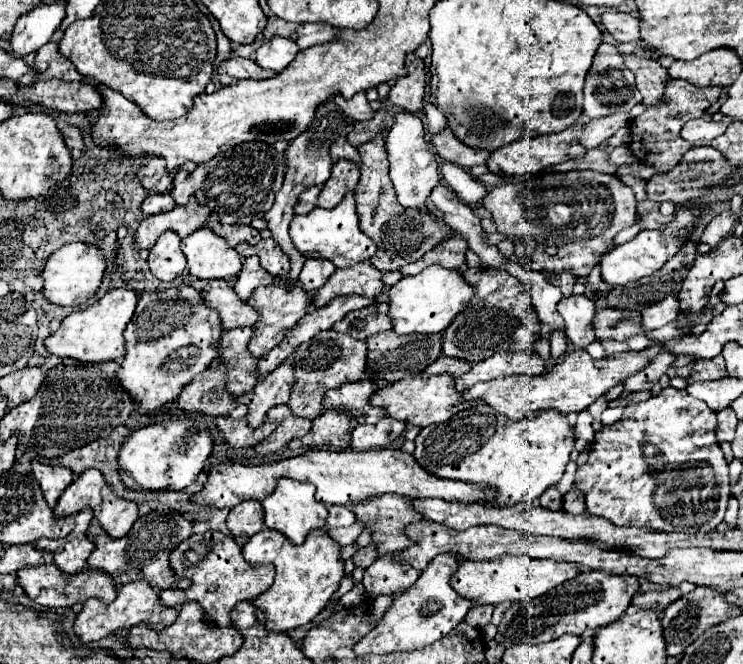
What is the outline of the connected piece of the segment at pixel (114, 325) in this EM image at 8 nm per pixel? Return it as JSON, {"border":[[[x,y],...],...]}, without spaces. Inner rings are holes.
{"border":[[[112,288],[100,300],[90,304],[84,310],[76,310],[66,316],[60,328],[46,338],[46,348],[50,354],[56,356],[70,356],[80,362],[104,362],[104,360],[118,360],[126,354],[122,332],[130,322],[138,296],[134,290],[128,288]]]}

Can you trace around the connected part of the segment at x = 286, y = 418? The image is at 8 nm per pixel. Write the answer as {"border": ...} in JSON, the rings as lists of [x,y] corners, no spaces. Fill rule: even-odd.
{"border":[[[286,404],[274,406],[268,410],[268,420],[276,420],[278,428],[256,446],[258,454],[268,454],[274,452],[278,448],[282,448],[284,444],[288,444],[292,438],[300,438],[304,434],[310,432],[312,428],[312,420],[294,416],[294,412],[290,412],[290,408],[286,408]]]}

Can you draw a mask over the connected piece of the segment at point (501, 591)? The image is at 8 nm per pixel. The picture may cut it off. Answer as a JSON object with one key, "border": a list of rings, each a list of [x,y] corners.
{"border":[[[504,556],[500,560],[464,560],[460,568],[454,572],[450,584],[452,588],[474,602],[480,604],[500,604],[500,602],[518,602],[518,600],[530,600],[536,598],[558,584],[582,574],[582,570],[572,562],[554,562],[554,560],[538,560],[528,556]]]}

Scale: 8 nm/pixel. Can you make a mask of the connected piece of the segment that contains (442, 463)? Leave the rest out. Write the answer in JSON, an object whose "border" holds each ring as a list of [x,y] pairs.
{"border":[[[476,404],[466,410],[460,410],[448,422],[422,428],[422,432],[416,436],[414,458],[418,460],[420,466],[424,466],[428,472],[434,472],[440,478],[466,480],[482,486],[492,484],[496,486],[496,492],[498,492],[494,504],[512,506],[520,502],[532,502],[540,498],[542,492],[546,492],[546,488],[558,484],[570,460],[572,448],[574,448],[574,434],[568,424],[568,418],[560,416],[554,410],[538,412],[534,416],[514,422],[508,416],[502,416],[500,412],[494,412],[494,408],[490,408],[488,404]]]}

